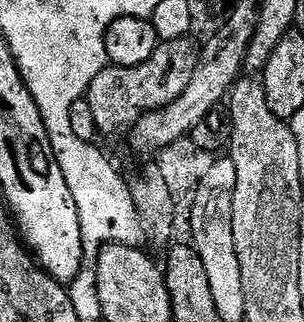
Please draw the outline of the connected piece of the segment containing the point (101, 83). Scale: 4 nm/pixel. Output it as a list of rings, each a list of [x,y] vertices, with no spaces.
[[[189,35],[175,40],[163,40],[152,54],[152,58],[148,58],[148,62],[127,68],[108,66],[103,72],[96,74],[96,78],[91,82],[90,90],[84,99],[92,106],[92,118],[96,118],[99,133],[118,132],[121,128],[123,130],[129,129],[144,114],[155,112],[172,102],[176,102],[176,98],[180,98],[184,94],[184,90],[188,90],[188,82],[192,82],[192,74],[198,65],[200,44],[194,39],[193,35]]]

